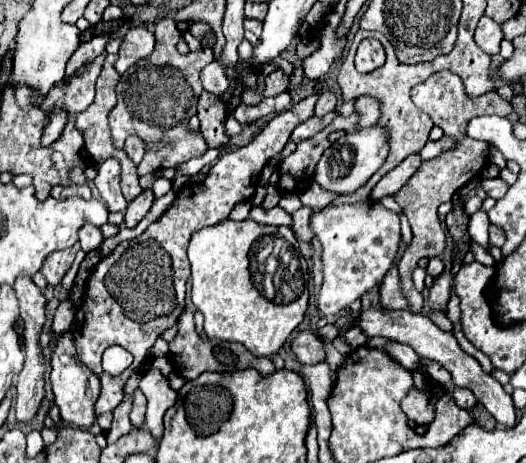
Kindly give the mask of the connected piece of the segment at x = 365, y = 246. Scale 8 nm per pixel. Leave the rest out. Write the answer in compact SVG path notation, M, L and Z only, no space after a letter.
M358 201L344 205L326 205L310 217L310 229L322 243L324 281L318 295L318 307L324 315L334 317L364 293L374 289L394 265L402 235L398 213L386 209L380 201Z

